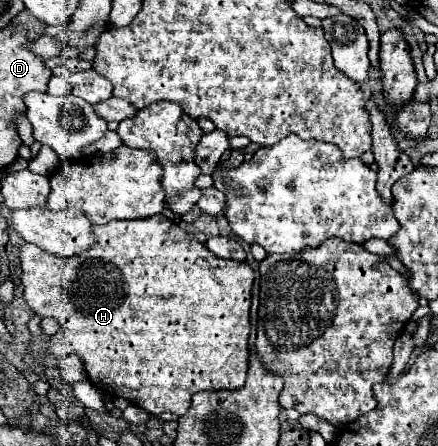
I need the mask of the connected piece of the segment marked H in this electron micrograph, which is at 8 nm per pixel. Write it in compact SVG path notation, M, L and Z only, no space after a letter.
M164 215L146 217L142 221L110 221L100 227L92 227L94 235L98 237L98 245L94 249L88 249L80 257L54 257L46 251L42 251L36 245L24 245L20 251L22 261L22 283L24 283L24 297L30 305L30 309L40 317L54 317L60 323L60 329L56 335L48 339L46 355L60 359L66 355L78 355L84 363L84 371L90 379L90 383L114 397L128 399L132 405L142 407L150 415L160 415L164 411L184 415L190 407L192 395L198 391L218 391L218 389L238 389L246 381L248 371L248 333L250 333L250 297L252 297L252 281L254 271L248 263L238 261L226 261L214 257L206 245L202 245L194 235L182 231L174 221L166 219Z

